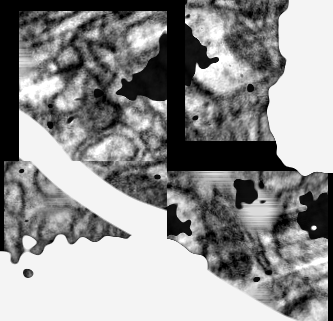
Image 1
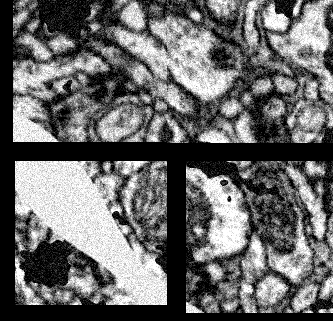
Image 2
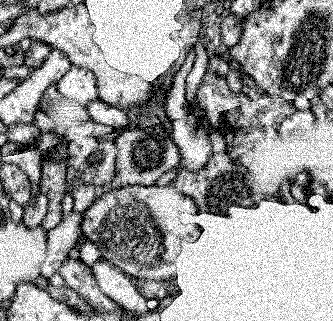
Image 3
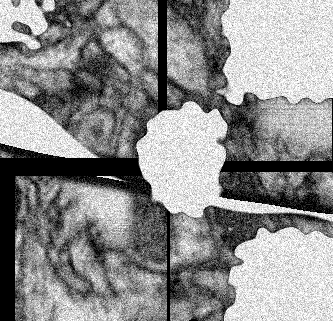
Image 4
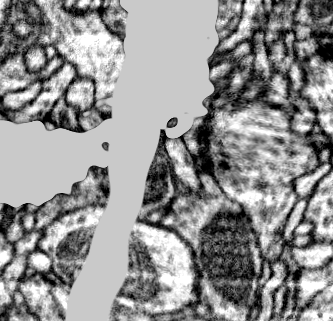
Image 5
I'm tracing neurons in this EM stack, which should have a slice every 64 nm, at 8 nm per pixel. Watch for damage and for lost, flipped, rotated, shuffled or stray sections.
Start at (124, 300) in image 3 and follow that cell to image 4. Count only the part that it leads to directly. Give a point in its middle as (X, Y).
(117, 265)

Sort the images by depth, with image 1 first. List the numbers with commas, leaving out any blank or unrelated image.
1, 2, 4, 3, 5

